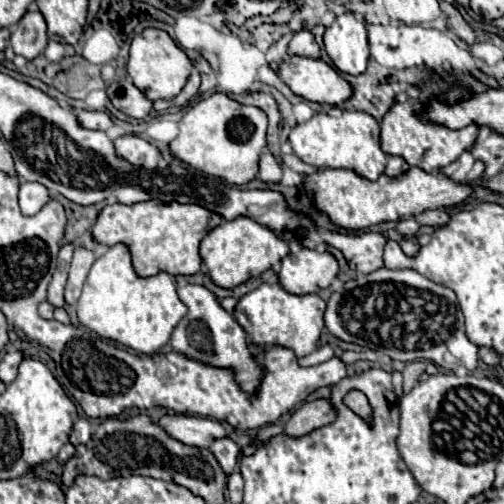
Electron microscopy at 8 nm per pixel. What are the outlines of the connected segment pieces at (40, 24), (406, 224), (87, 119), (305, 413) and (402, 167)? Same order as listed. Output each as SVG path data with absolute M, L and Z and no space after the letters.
M28 11L12 31L10 45L16 55L24 55L26 59L38 57L48 43L46 21L40 11Z
M404 219L404 221L398 221L398 225L396 225L396 231L404 237L414 237L418 233L418 229L420 229L420 225L416 219Z
M78 111L78 119L86 129L94 129L94 131L106 131L114 127L110 115L100 111Z
M316 399L310 403L304 403L298 411L292 413L292 417L286 423L286 435L300 437L310 433L312 429L324 427L336 419L338 411L334 409L330 399Z
M390 155L388 157L388 165L386 165L386 175L388 177L396 177L396 175L400 175L400 173L404 173L408 169L408 163L402 159L402 157L398 157L398 155Z

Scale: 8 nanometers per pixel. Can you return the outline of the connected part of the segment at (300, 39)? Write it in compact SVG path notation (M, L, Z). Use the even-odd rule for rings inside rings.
M302 29L296 31L290 41L290 55L302 55L302 57L320 57L320 45L316 43L312 31Z

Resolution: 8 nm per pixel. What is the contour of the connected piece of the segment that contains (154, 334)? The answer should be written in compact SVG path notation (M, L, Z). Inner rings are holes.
M124 243L112 245L100 259L96 259L84 281L76 307L84 327L146 355L158 353L168 343L174 327L182 321L186 311L186 305L176 293L174 277L164 271L154 277L136 275L130 251Z

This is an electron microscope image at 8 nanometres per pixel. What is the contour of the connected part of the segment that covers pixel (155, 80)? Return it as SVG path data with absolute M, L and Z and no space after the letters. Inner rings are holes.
M144 29L138 33L130 43L130 59L128 59L128 73L134 79L134 85L146 93L148 99L174 99L188 75L192 71L192 61L188 55L172 41L172 37L166 31L160 29Z

